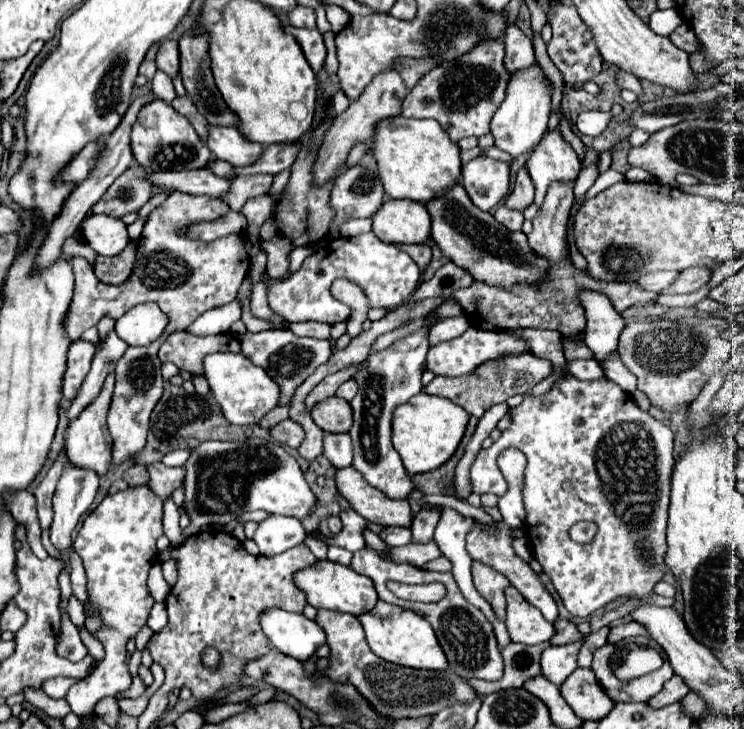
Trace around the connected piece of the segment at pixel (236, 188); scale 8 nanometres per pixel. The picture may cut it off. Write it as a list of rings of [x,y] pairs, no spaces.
[[[246,174],[246,176],[238,176],[236,180],[230,180],[232,188],[230,188],[230,196],[226,196],[226,204],[240,212],[242,204],[258,194],[266,194],[272,188],[272,174]]]

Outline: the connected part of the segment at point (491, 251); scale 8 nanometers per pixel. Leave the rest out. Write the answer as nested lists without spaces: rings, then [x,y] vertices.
[[[454,184],[446,194],[424,204],[432,218],[432,238],[442,254],[454,264],[466,268],[474,280],[510,288],[518,282],[542,282],[546,278],[546,260],[534,256],[522,232],[506,232],[492,214],[474,208],[462,184]]]

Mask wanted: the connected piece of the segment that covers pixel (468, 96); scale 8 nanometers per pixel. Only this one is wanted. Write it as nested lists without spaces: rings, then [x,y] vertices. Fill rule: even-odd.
[[[488,38],[478,42],[472,50],[456,60],[444,62],[428,72],[418,86],[404,98],[402,116],[406,118],[434,118],[452,142],[466,136],[490,134],[490,120],[502,100],[512,74],[504,66],[504,40]]]

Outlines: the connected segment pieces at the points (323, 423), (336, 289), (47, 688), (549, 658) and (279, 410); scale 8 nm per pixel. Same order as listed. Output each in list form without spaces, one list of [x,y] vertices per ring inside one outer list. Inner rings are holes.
[[[338,396],[322,400],[320,404],[314,404],[310,414],[312,414],[312,420],[324,432],[348,432],[352,426],[352,408],[346,400]]]
[[[336,280],[332,284],[332,296],[352,308],[352,316],[348,320],[348,334],[354,338],[358,332],[362,332],[362,322],[366,320],[368,312],[368,296],[358,284],[350,280]]]
[[[57,677],[42,682],[42,690],[44,690],[50,698],[56,698],[56,700],[58,700],[58,698],[64,698],[66,692],[68,692],[68,688],[76,682],[77,680],[73,678]]]
[[[582,642],[566,644],[566,646],[550,646],[542,652],[542,676],[552,684],[560,686],[574,670],[576,670],[576,656]]]
[[[290,402],[286,406],[276,407],[264,416],[260,422],[260,426],[266,429],[272,428],[272,426],[275,426],[282,420],[285,420],[289,417],[289,409]]]

